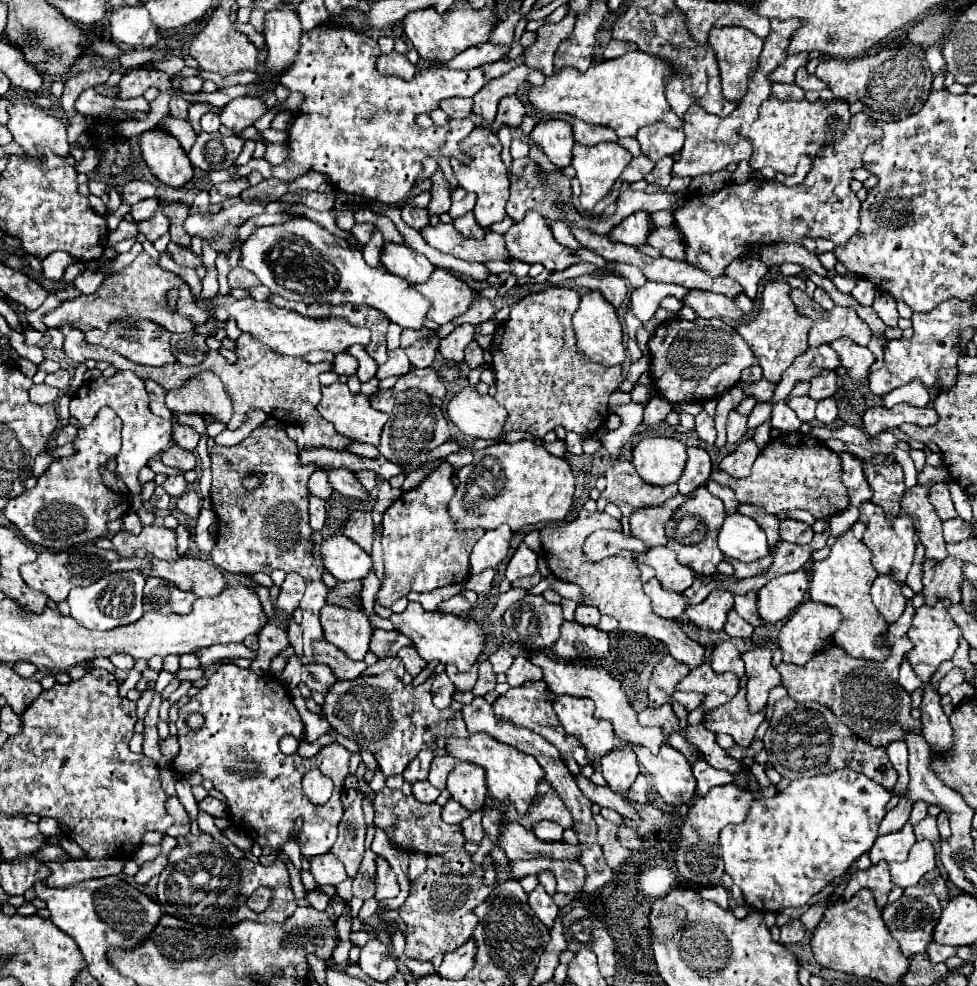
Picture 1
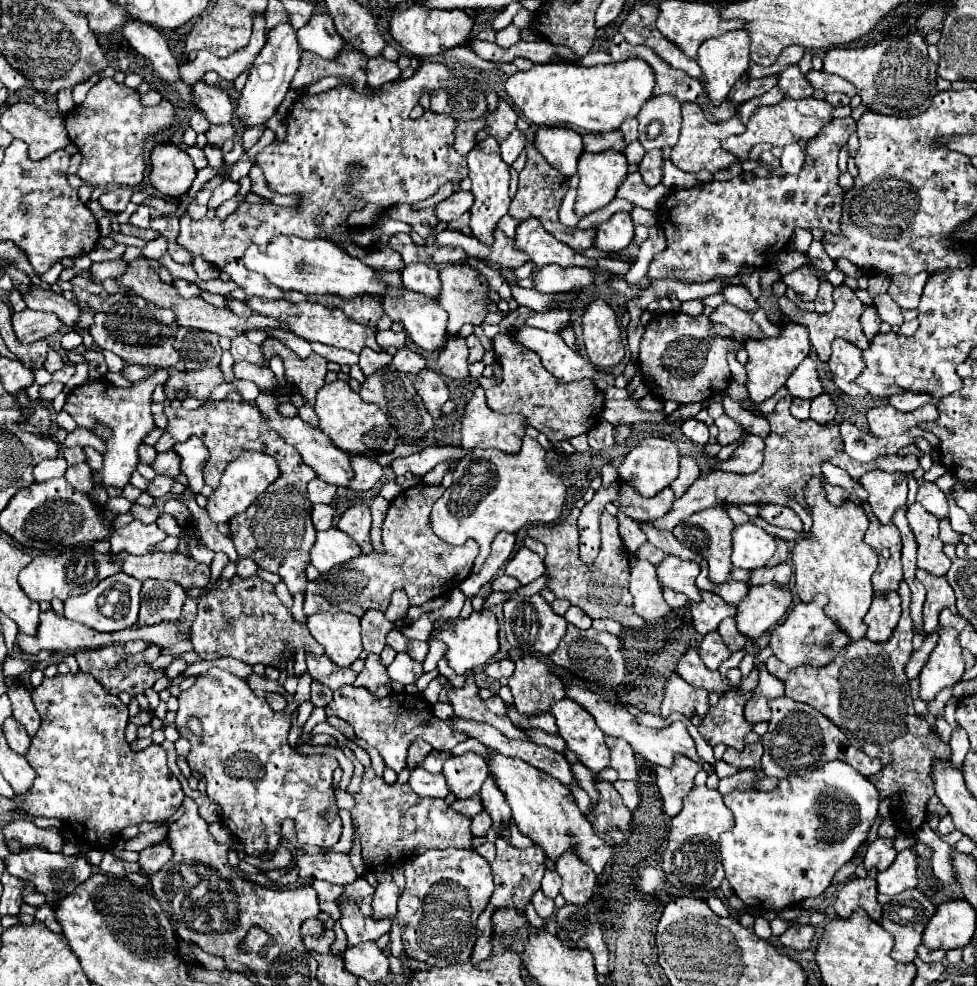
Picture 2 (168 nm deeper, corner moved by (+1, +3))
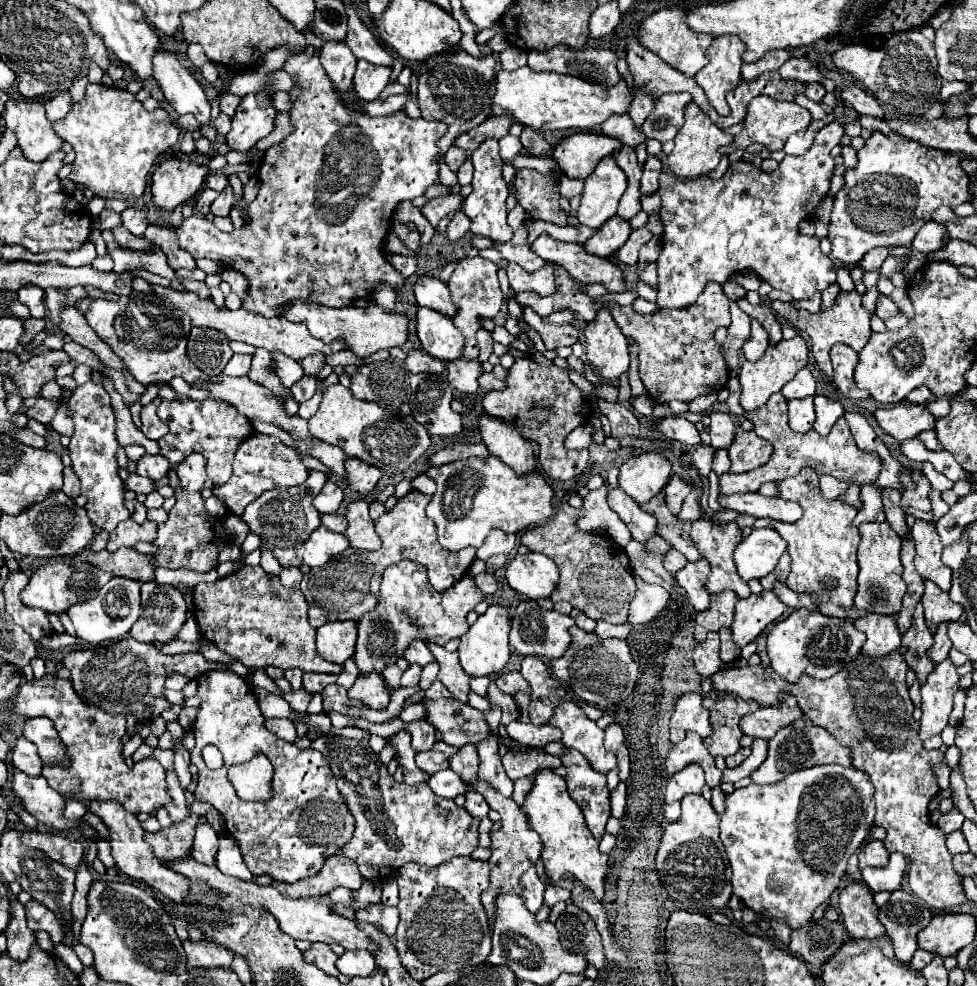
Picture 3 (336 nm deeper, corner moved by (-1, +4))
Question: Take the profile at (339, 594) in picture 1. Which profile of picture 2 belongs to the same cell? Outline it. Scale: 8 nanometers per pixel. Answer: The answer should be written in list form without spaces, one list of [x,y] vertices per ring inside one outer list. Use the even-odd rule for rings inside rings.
[[[414,485],[402,491],[388,509],[382,523],[382,553],[372,551],[370,555],[358,555],[336,569],[320,573],[316,581],[310,581],[304,591],[304,615],[312,613],[338,613],[346,611],[362,617],[368,609],[386,611],[390,595],[396,589],[406,591],[410,605],[420,607],[430,599],[444,597],[470,575],[474,559],[478,557],[476,541],[468,541],[460,547],[440,541],[428,525],[428,513],[432,505],[442,497],[444,487],[440,485]]]

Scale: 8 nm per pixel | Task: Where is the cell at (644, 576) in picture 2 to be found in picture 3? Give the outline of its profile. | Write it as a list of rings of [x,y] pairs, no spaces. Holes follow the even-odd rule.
[[[636,576],[636,596],[630,602],[628,622],[630,624],[644,624],[650,622],[658,612],[662,612],[670,600],[670,594],[662,586],[646,584],[644,580],[638,580]]]

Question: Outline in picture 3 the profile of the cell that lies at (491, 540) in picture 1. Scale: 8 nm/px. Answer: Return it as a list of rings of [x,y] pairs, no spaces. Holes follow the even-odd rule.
[[[492,530],[490,536],[486,538],[486,542],[478,548],[476,558],[486,561],[494,554],[504,554],[508,556],[516,546],[516,536],[514,534],[506,534],[502,530]]]

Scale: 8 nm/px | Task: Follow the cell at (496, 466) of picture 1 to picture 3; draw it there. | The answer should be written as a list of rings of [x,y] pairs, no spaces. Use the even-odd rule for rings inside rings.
[[[496,456],[458,460],[440,468],[430,468],[426,470],[426,476],[438,484],[438,490],[426,506],[426,516],[436,524],[438,540],[450,552],[458,552],[466,546],[480,548],[490,530],[500,528],[516,534],[526,528],[546,524],[554,514],[554,492],[544,476],[538,470],[518,476]]]

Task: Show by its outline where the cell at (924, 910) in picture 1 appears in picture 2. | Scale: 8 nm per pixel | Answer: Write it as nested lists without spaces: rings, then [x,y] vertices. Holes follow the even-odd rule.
[[[918,889],[902,891],[882,907],[880,925],[892,933],[896,941],[892,949],[892,957],[896,961],[910,963],[916,959],[916,947],[922,943],[922,931],[934,911],[936,907]]]

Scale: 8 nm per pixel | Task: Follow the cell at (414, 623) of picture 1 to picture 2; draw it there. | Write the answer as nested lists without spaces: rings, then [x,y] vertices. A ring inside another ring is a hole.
[[[482,609],[478,613],[472,613],[468,619],[456,619],[454,625],[456,625],[456,629],[444,629],[444,633],[434,631],[432,637],[442,639],[448,645],[446,659],[448,659],[450,667],[458,675],[464,675],[466,671],[482,667],[490,657],[494,657],[498,653],[498,649],[500,649],[500,643],[498,643],[498,619],[490,609]]]

